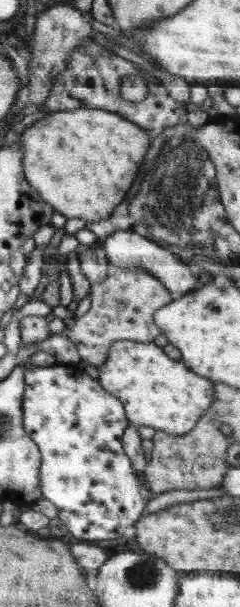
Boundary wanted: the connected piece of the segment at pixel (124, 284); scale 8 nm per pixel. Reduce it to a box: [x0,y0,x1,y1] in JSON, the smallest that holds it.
[64,264,173,368]

